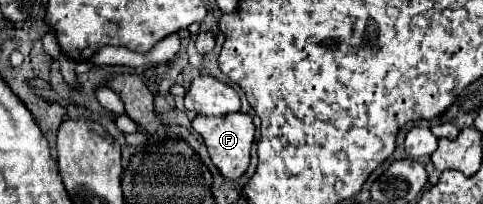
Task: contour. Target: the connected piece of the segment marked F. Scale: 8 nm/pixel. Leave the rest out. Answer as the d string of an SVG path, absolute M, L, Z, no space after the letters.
M236 112L222 118L210 118L210 116L196 116L192 120L192 128L204 138L204 144L208 148L208 154L214 162L214 166L220 170L220 174L228 182L236 182L250 166L250 148L254 142L254 122L250 116Z

